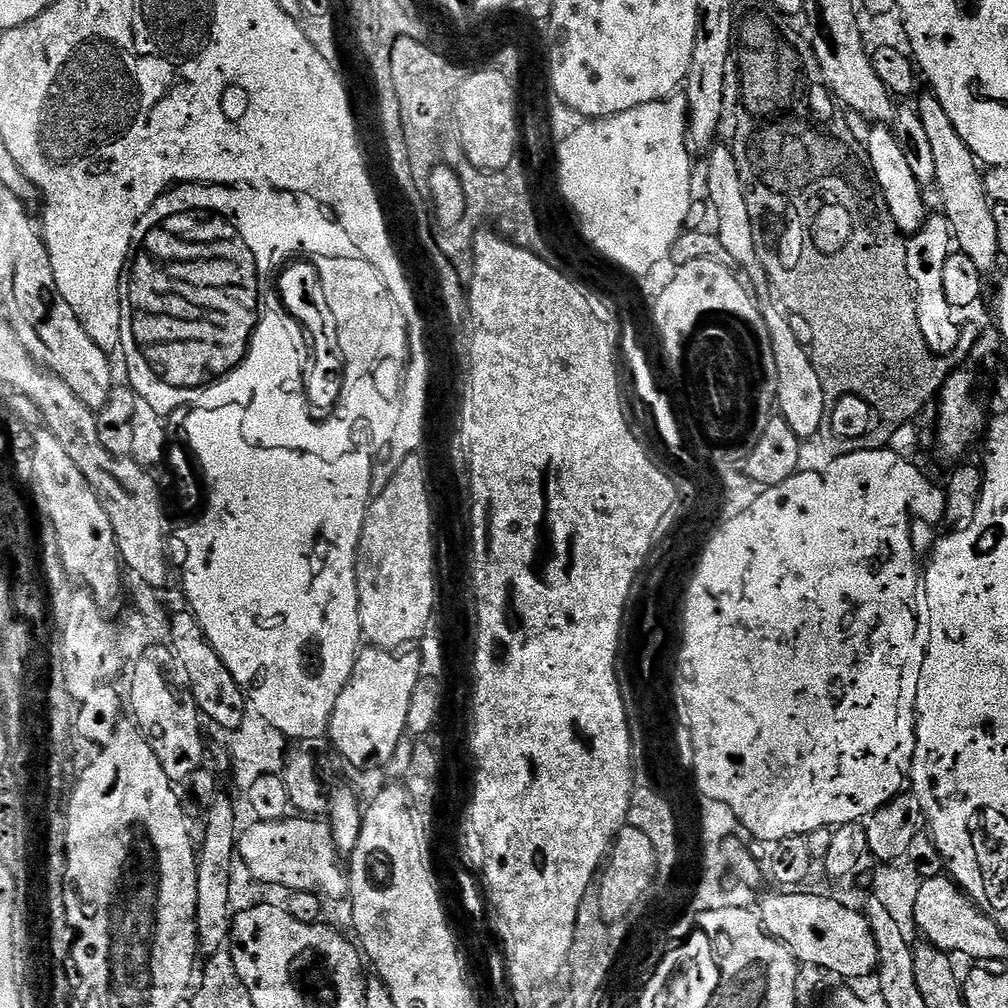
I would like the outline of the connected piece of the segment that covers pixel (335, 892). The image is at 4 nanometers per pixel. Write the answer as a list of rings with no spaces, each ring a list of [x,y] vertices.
[[[287,816],[272,822],[258,820],[239,835],[237,851],[251,876],[261,883],[282,886],[292,894],[313,892],[327,901],[345,901],[349,897],[349,880],[340,866],[342,858],[334,846],[329,821],[304,816]]]

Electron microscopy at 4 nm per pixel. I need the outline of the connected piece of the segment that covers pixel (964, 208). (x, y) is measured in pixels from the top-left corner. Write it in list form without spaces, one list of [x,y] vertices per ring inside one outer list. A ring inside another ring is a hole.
[[[927,95],[921,98],[918,113],[921,122],[925,124],[931,153],[934,154],[937,170],[935,187],[944,203],[943,219],[952,229],[955,243],[960,243],[957,244],[959,251],[966,253],[974,261],[981,274],[988,274],[988,271],[995,266],[996,259],[1000,260],[1002,255],[998,244],[998,228],[992,213],[993,205],[984,190],[981,165],[973,152],[962,142],[958,132],[954,130],[954,122],[950,122],[946,110],[942,110],[935,95]]]

